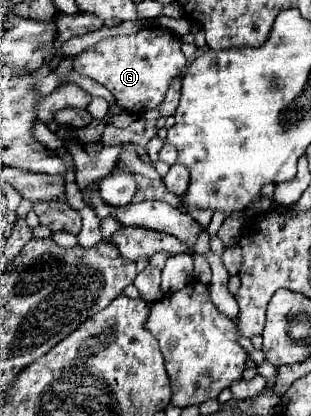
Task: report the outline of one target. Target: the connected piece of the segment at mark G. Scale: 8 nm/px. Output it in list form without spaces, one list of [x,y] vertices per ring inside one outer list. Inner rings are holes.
[[[146,27],[134,35],[108,37],[98,41],[96,45],[84,49],[74,57],[74,71],[102,83],[128,113],[142,115],[148,109],[156,109],[172,79],[182,77],[186,71],[186,57],[180,49],[182,41],[168,29],[162,27]]]

